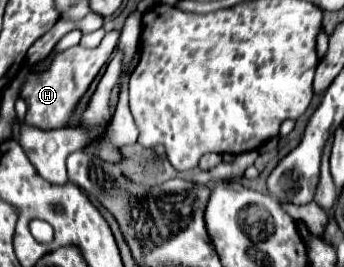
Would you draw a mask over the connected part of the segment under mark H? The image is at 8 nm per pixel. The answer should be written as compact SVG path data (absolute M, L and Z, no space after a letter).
M117 30L107 32L103 42L97 48L93 48L93 52L89 52L87 48L81 48L81 46L69 48L69 50L65 50L53 58L53 64L47 72L37 74L37 76L29 76L27 82L23 84L23 90L21 90L21 98L27 102L25 122L31 126L37 126L37 128L43 128L43 130L67 126L75 104L87 92L89 84L99 74L103 64L109 62L117 40L119 40Z

